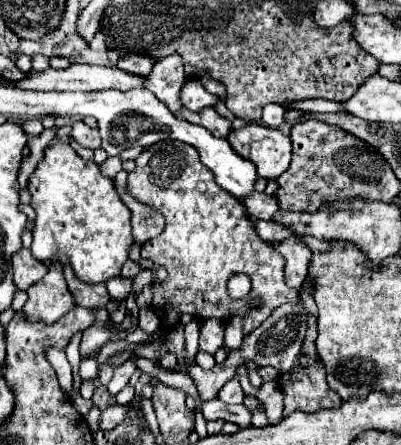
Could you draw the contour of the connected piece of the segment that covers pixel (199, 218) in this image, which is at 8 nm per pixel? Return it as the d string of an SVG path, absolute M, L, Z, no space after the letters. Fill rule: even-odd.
M165 142L155 148L159 150L145 148L135 158L137 168L129 172L127 188L137 202L155 208L165 218L165 230L141 246L141 256L155 266L163 266L169 274L165 280L153 278L151 282L151 310L159 316L161 326L177 326L183 312L195 314L201 320L217 318L221 322L231 316L243 316L243 336L247 336L277 306L297 302L297 290L283 282L283 256L257 236L241 200L217 188L213 174L201 164L195 148L189 144L165 146ZM241 272L251 278L251 292L245 300L257 296L265 300L257 312L245 312L245 302L227 294L227 280Z

